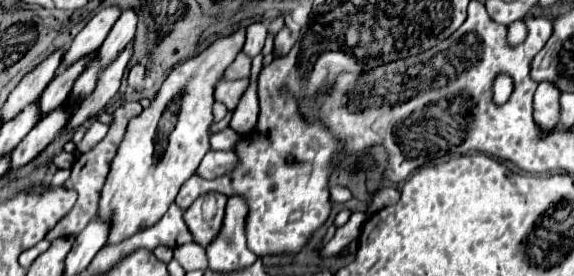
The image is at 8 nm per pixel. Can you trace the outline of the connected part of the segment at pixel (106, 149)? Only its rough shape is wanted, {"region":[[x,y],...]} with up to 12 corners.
{"region":[[138,102],[112,112],[106,138],[80,154],[68,188],[78,192],[74,208],[46,240],[78,236],[98,212],[110,162]]}

